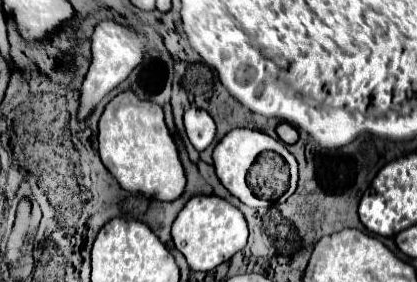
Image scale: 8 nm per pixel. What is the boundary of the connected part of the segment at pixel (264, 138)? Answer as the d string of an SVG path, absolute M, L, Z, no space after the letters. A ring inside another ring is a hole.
M238 127L238 129L232 129L214 149L214 167L216 167L216 175L220 179L220 183L234 195L238 197L244 205L248 207L256 207L258 205L258 199L256 195L248 189L246 185L246 173L250 169L250 165L254 163L254 159L262 153L262 151L276 151L280 153L288 163L290 163L290 171L296 171L296 159L294 155L286 149L286 145L278 139L272 139L268 137L266 133L260 133L260 131L254 131L254 129L244 129L244 127Z

